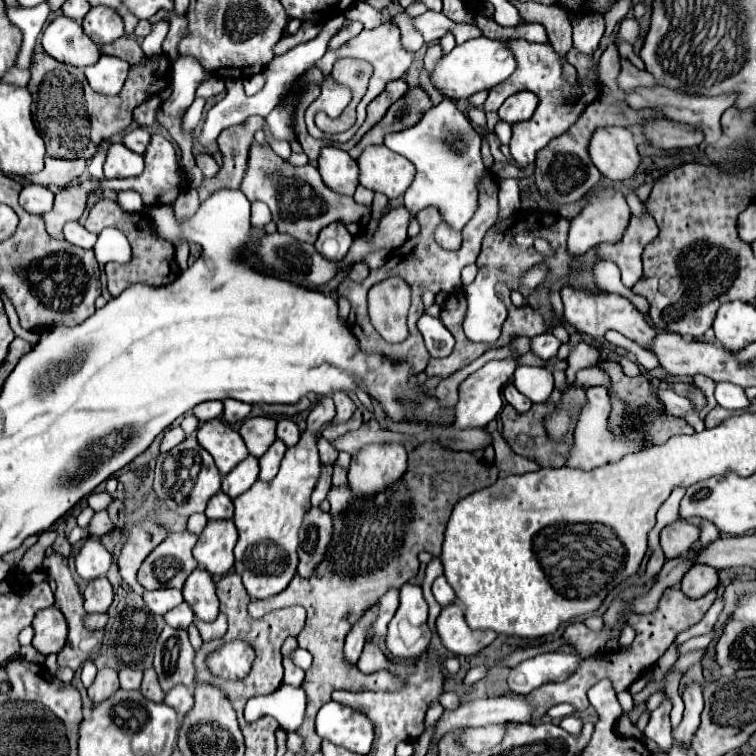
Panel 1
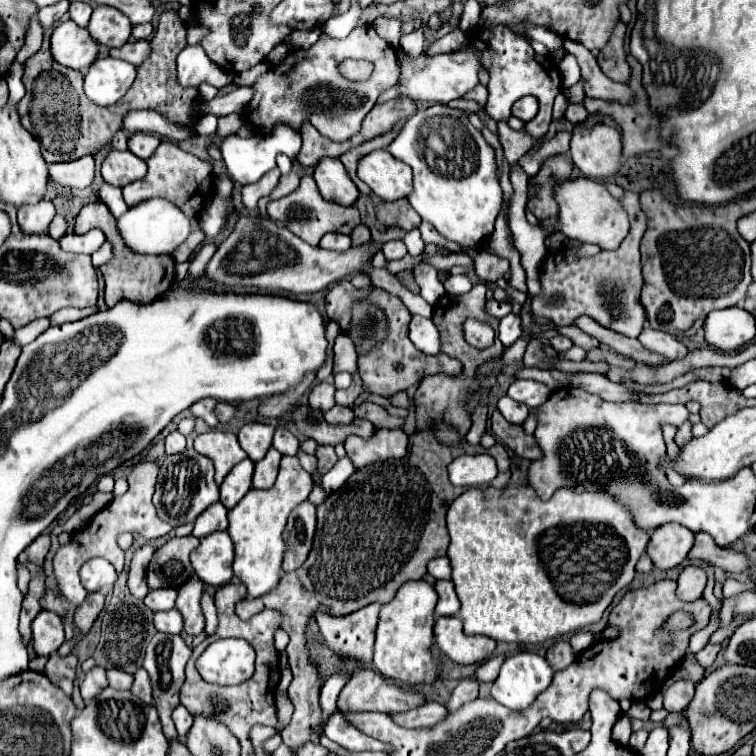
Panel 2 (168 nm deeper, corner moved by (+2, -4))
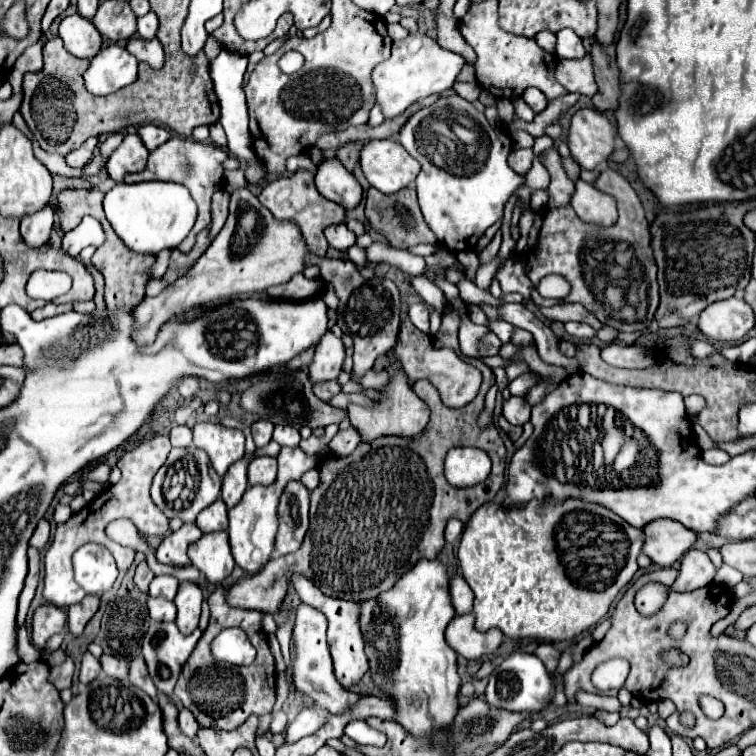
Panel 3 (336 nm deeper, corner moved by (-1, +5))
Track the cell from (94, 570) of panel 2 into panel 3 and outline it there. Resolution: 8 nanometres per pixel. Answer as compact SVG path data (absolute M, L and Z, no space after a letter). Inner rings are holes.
M98 543L82 545L72 555L72 567L74 567L74 581L88 595L106 593L118 577L112 553Z

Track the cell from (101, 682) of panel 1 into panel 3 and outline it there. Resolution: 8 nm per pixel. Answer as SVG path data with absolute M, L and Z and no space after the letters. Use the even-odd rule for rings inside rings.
M86 651L84 657L82 657L82 665L80 665L80 683L86 685L86 683L94 681L100 671L102 671L100 669L100 661L92 653Z

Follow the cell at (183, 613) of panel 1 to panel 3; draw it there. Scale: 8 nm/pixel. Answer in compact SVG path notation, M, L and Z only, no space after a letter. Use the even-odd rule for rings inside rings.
M148 597L148 611L154 621L174 621L176 619L176 605L168 599Z

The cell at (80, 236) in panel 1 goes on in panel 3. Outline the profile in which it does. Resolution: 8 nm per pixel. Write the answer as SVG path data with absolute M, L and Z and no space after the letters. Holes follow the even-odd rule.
M84 217L80 225L62 237L62 251L66 251L70 257L78 257L78 253L88 247L100 247L104 243L104 231L102 225L94 217Z

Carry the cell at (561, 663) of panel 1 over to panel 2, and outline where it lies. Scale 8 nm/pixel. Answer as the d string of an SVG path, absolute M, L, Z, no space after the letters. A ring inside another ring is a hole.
M531 652L513 654L503 662L491 696L511 710L523 710L551 684L553 674L543 656Z

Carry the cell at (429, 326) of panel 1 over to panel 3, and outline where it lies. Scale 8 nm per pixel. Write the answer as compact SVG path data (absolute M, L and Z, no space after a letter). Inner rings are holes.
M416 303L416 305L410 305L410 321L414 323L414 327L418 327L420 331L428 333L428 305L426 303Z

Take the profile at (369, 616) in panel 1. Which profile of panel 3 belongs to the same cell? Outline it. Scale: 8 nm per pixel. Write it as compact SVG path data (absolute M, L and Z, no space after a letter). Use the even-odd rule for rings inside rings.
M312 705L308 709L302 709L294 721L286 727L286 733L284 733L284 743L294 743L298 741L300 737L306 737L306 735L312 735L314 731L318 731L318 727L322 727L322 721L326 719L326 711L318 705Z

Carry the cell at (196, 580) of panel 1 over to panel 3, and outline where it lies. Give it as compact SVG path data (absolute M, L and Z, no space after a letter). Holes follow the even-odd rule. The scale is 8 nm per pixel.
M184 581L180 583L178 595L174 597L174 605L178 609L176 625L184 635L190 635L200 621L200 607L202 607L202 591L196 583Z

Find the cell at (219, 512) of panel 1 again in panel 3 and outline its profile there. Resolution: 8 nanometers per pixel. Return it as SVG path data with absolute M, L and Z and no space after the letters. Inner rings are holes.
M218 499L206 509L196 519L196 525L200 527L202 533L214 533L214 531L226 531L228 529L228 511L226 505Z

